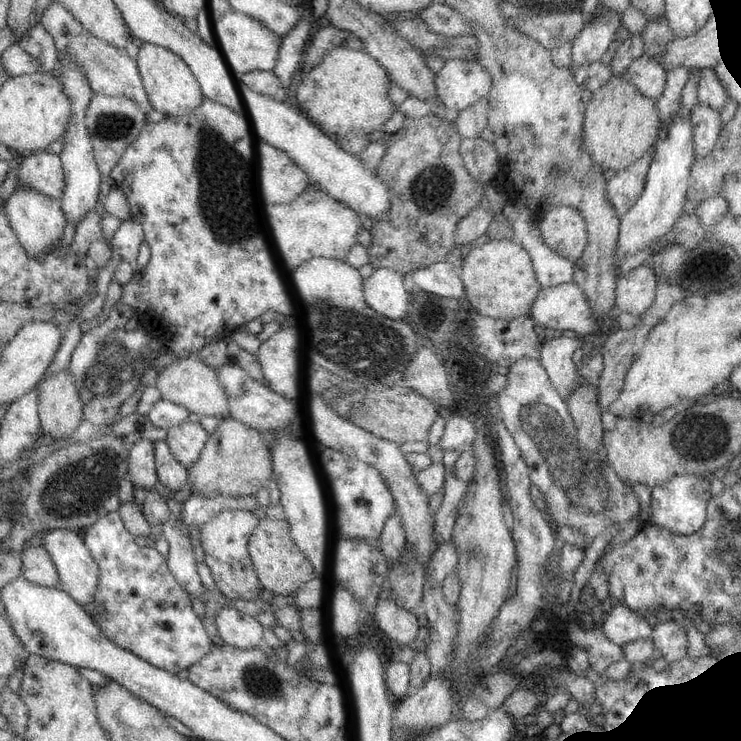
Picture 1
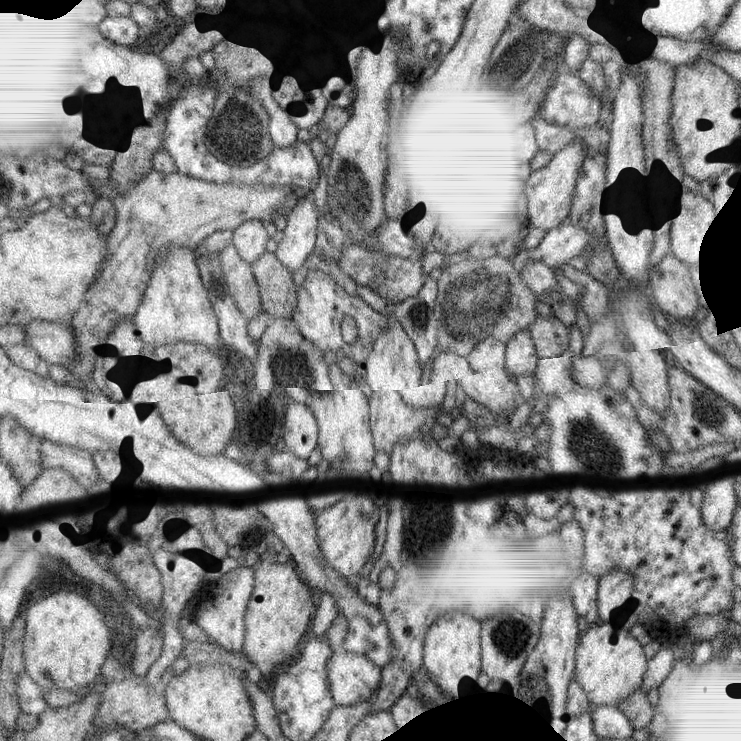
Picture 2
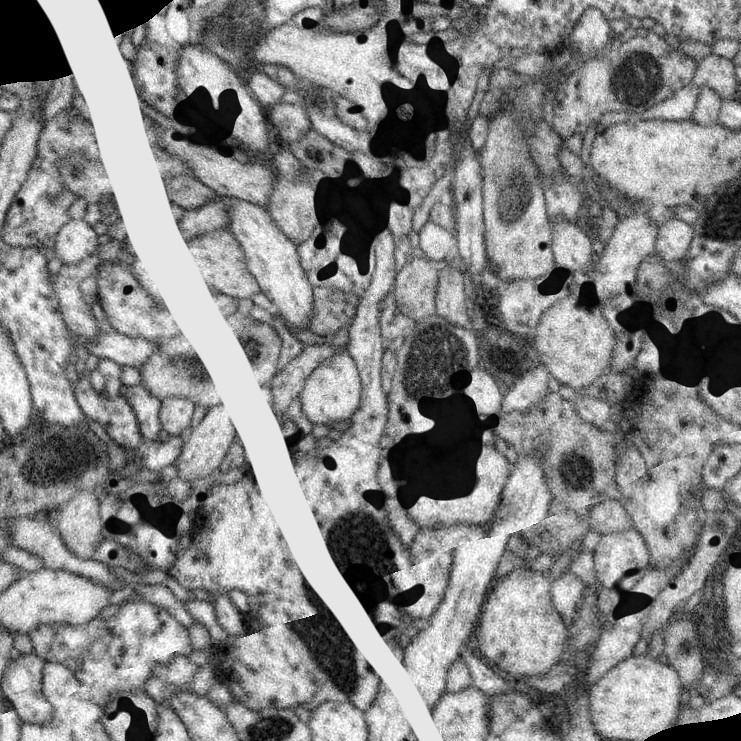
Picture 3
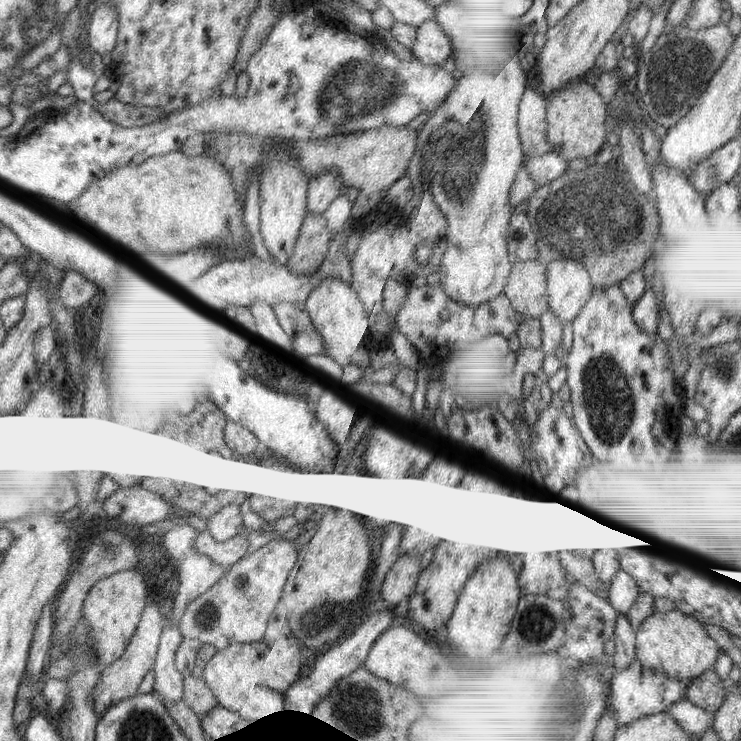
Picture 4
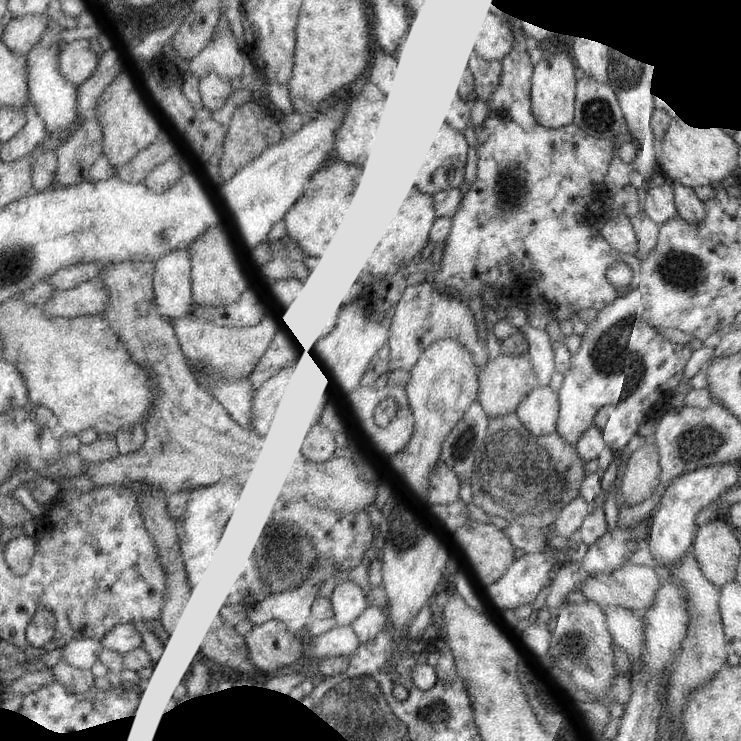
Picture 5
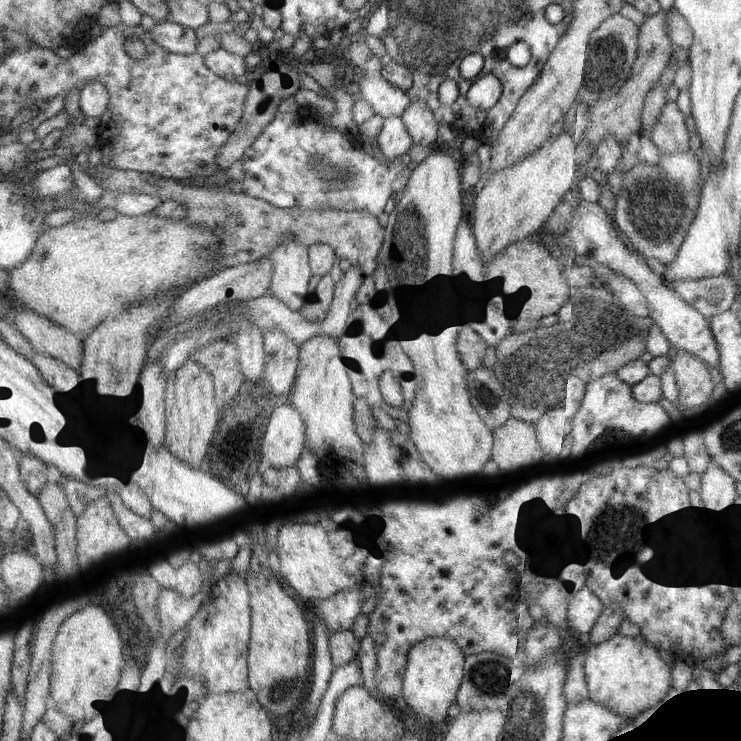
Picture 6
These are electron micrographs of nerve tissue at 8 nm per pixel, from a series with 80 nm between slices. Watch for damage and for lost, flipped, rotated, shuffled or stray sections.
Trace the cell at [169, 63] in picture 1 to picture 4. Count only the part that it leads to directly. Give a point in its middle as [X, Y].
[484, 608]

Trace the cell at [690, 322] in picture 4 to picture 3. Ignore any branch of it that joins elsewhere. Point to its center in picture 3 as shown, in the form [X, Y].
[80, 519]

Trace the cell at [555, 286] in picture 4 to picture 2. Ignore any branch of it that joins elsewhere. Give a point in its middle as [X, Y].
[487, 360]

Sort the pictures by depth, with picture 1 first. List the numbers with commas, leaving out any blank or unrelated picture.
1, 3, 2, 5, 6, 4

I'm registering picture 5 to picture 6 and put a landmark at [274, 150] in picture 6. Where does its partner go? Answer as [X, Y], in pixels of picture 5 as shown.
[200, 546]

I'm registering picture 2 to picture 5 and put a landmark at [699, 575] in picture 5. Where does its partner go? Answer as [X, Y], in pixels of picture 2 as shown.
[654, 266]

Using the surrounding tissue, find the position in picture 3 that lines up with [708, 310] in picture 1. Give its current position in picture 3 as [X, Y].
[713, 182]

